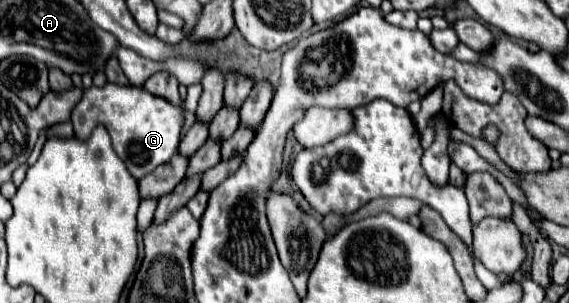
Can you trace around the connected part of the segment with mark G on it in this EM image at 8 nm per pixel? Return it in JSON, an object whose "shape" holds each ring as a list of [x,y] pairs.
{"shape":[[[105,83],[105,87],[89,87],[83,93],[81,103],[71,113],[71,121],[75,127],[75,137],[87,139],[97,123],[103,123],[111,135],[111,143],[115,153],[127,165],[135,179],[151,173],[155,167],[169,163],[177,153],[181,131],[183,131],[183,107],[173,105],[159,95],[145,91],[135,85],[117,85]]]}

